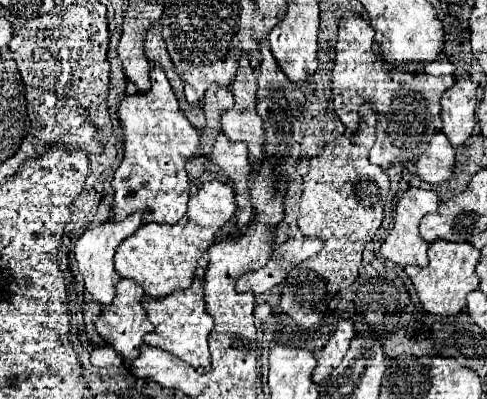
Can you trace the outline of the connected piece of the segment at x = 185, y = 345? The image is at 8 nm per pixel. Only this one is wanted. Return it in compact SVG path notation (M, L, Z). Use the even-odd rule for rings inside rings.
M194 278L192 286L186 290L176 290L170 296L164 298L150 298L144 296L144 308L148 314L148 320L152 322L154 330L144 336L144 342L156 348L162 348L180 360L210 370L210 352L208 352L208 334L214 326L212 316L206 312L206 302L202 294L202 282Z

